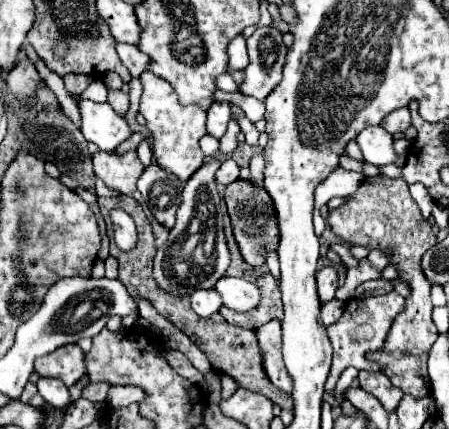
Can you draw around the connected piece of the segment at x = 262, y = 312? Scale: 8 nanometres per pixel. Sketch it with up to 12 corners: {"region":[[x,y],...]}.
{"region":[[260,277],[256,285],[262,301],[248,313],[220,307],[228,323],[256,329],[282,317],[282,299],[276,279]]}

